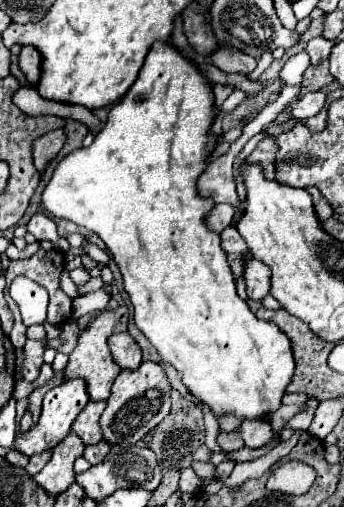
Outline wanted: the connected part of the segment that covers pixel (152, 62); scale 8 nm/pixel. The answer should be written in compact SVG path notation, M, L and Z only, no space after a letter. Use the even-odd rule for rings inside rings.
M155 43L143 63L143 69L139 71L137 81L133 83L131 91L127 91L127 95L121 99L121 103L117 103L111 111L109 111L109 121L103 125L103 129L99 131L97 139L93 141L93 145L89 147L81 147L75 149L73 153L69 153L67 157L59 159L53 177L49 179L47 187L43 189L41 201L43 207L53 215L53 217L61 217L61 219L69 219L93 233L97 233L105 245L109 247L109 251L113 253L113 259L117 261L121 275L123 275L123 285L125 291L129 293L129 299L133 301L133 311L135 311L135 325L141 329L141 333L151 341L151 345L159 351L161 361L167 365L173 365L179 375L183 385L189 389L189 393L203 405L209 407L209 411L215 417L221 415L237 415L237 419L257 419L257 421L269 421L271 415L281 407L281 399L287 393L287 387L293 379L293 371L295 371L295 359L293 359L293 349L289 343L289 337L275 327L269 321L257 319L255 313L249 309L249 305L237 295L235 291L235 279L231 275L229 263L227 263L227 255L221 249L221 239L219 233L213 233L205 227L203 219L205 215L213 209L213 201L211 199L203 199L197 195L195 189L195 181L197 177L203 173L205 169L205 157L213 151L217 135L209 135L209 127L213 123L213 91L211 91L211 83L197 71L195 65L191 65L173 45L169 43Z

